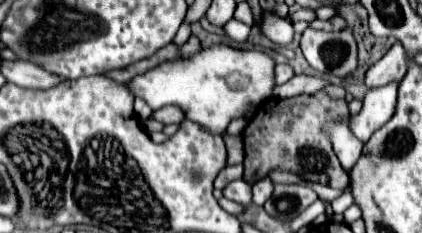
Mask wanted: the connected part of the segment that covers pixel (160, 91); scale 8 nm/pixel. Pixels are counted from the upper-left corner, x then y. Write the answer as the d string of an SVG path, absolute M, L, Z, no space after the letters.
M214 45L212 49L204 49L190 59L176 59L176 61L158 65L156 69L150 69L148 73L134 77L134 81L128 85L128 89L136 97L146 99L146 103L154 111L164 105L178 105L184 109L186 119L200 123L202 127L206 127L212 133L222 133L232 119L244 117L246 107L250 103L266 101L272 95L272 87L274 87L274 59L272 57L268 57L262 51L230 49L228 45Z

